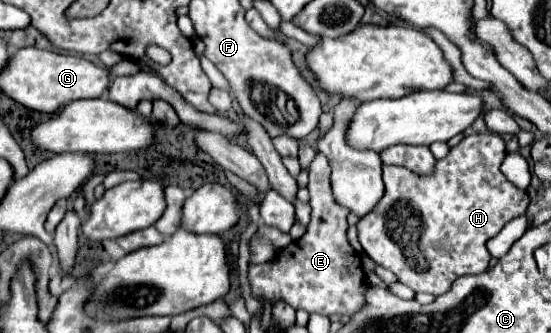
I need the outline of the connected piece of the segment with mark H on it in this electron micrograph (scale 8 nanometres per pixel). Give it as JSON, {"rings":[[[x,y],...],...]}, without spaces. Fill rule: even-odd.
{"rings":[[[498,133],[468,135],[448,155],[436,161],[432,175],[416,175],[406,167],[384,165],[386,193],[380,203],[358,221],[358,241],[362,249],[382,267],[398,275],[400,283],[408,285],[416,293],[444,295],[454,279],[460,275],[478,275],[488,269],[490,253],[486,241],[500,233],[500,229],[526,213],[530,197],[526,191],[512,185],[500,171],[502,159],[506,157],[504,141]]]}

